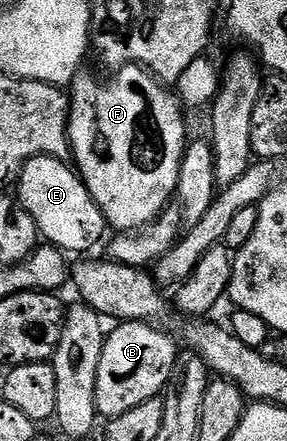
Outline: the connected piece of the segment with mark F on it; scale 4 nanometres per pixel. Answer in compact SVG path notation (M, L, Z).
M126 64L113 71L105 84L84 75L77 75L70 85L68 147L71 159L76 159L75 171L100 207L109 229L129 232L142 228L145 224L151 224L173 199L186 147L185 109L173 93L173 97L168 93L171 91L161 81L138 64Z

